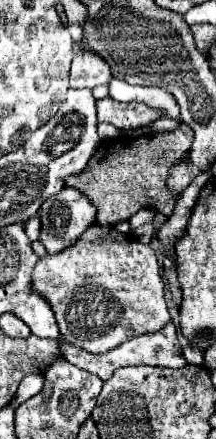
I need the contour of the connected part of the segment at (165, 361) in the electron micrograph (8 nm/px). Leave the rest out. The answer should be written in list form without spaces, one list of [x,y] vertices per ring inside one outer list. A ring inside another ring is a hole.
[[[168,321],[160,331],[156,333],[148,333],[148,335],[138,335],[118,347],[114,347],[114,351],[108,353],[88,353],[84,349],[78,349],[66,341],[60,341],[60,353],[64,359],[68,359],[72,365],[90,371],[94,375],[100,375],[102,381],[108,381],[116,369],[120,367],[128,367],[128,365],[154,365],[154,367],[170,367],[170,369],[180,369],[186,363],[180,363],[180,343],[176,337],[176,327],[172,321]]]

